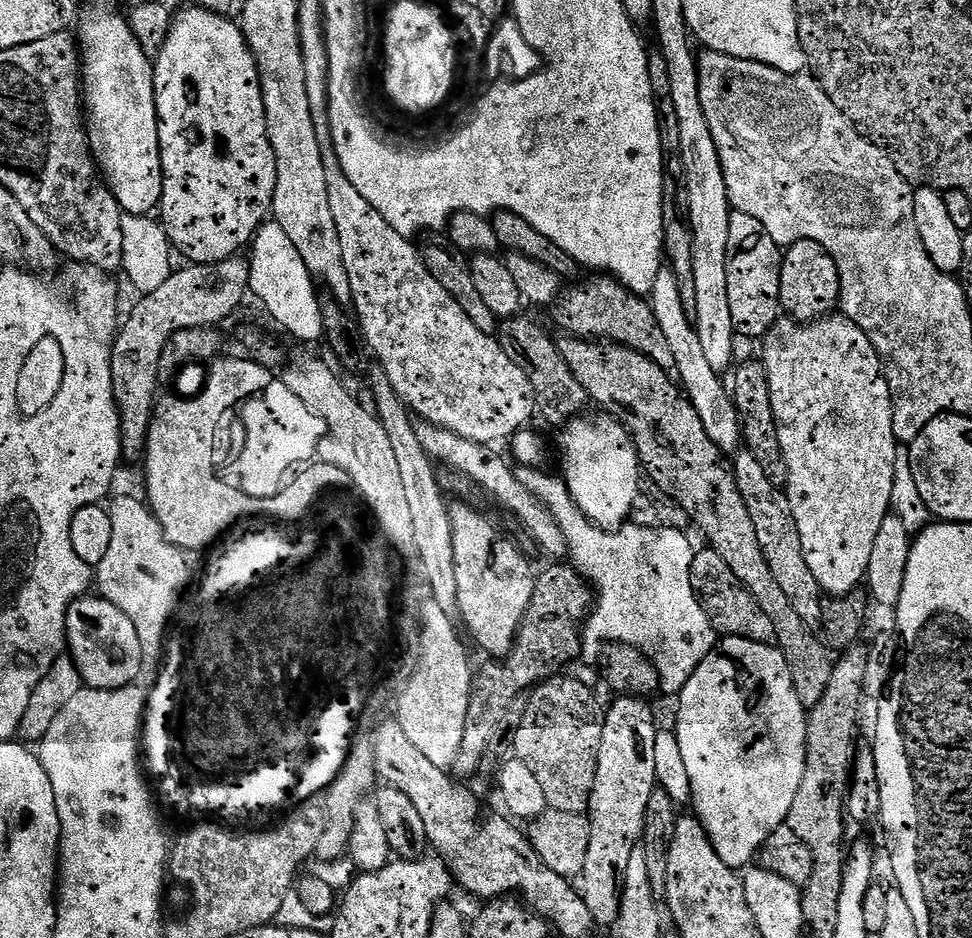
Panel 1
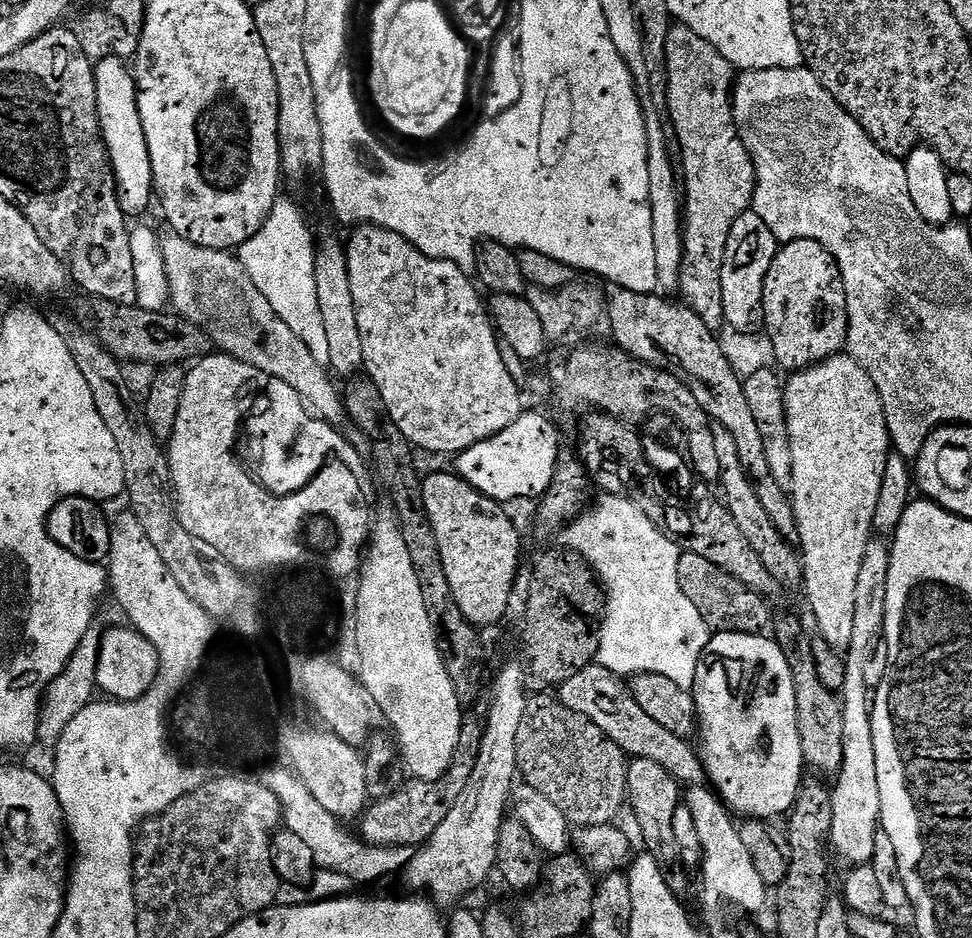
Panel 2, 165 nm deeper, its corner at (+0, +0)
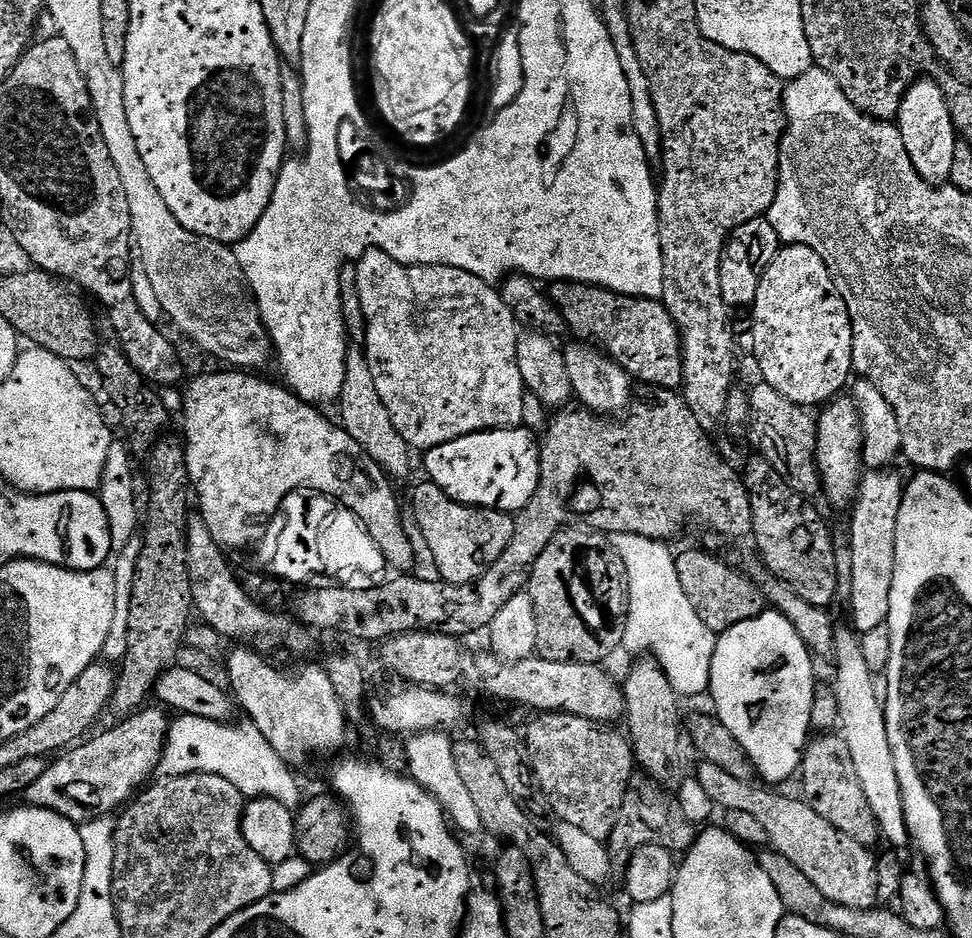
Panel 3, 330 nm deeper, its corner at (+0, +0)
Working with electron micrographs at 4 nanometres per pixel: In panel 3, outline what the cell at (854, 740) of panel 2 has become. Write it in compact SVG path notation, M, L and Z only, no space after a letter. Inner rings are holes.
M868 470L860 477L860 489L851 505L852 524L847 525L853 551L853 590L850 610L853 629L861 633L888 623L890 586L894 586L894 546L898 530L898 510L902 510L905 481L896 470Z

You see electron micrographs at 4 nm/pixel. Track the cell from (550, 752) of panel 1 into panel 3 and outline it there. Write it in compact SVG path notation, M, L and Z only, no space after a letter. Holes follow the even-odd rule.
M546 712L534 719L537 720L532 720L528 724L528 736L526 732L528 757L532 763L536 783L540 785L541 792L548 799L549 809L557 821L578 826L578 830L583 830L585 834L607 841L608 835L614 830L614 822L622 810L628 783L632 781L634 775L631 743L623 735L620 737L618 733L611 732L613 730L611 727L565 712Z

